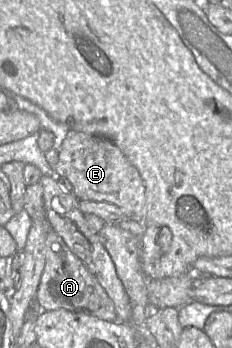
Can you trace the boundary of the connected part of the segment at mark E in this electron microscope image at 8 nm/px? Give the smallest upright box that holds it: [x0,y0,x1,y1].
[53,130,146,222]

